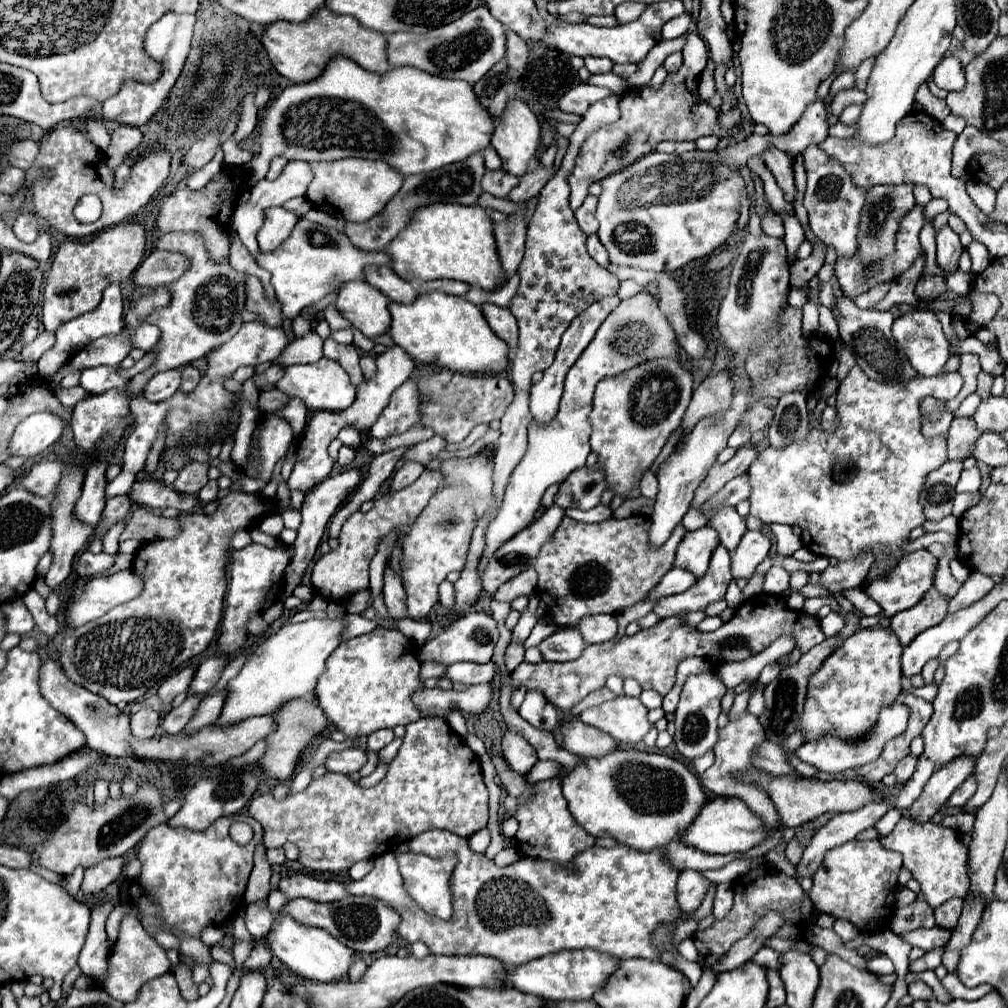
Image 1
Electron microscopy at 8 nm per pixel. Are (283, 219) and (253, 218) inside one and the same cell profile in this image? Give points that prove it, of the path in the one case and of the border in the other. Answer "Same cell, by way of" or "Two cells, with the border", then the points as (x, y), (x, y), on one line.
Two cells, with the border (260, 252), (256, 235), (257, 232), (261, 229), (261, 226), (263, 225), (265, 210), (274, 207), (283, 207)

